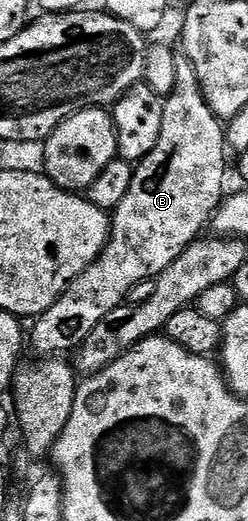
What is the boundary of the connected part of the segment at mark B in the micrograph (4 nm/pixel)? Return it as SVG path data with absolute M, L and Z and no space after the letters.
M183 53L177 54L176 57L176 80L174 81L174 89L170 89L168 95L163 96L164 108L162 109L162 133L158 133L158 145L154 145L154 149L150 149L150 153L139 163L135 164L132 180L130 181L130 190L126 193L126 197L122 197L122 201L116 210L111 212L110 226L108 228L108 244L102 249L102 253L97 259L77 277L74 282L67 287L62 293L62 297L58 297L58 301L54 301L54 305L50 305L50 309L46 309L46 313L42 313L35 320L36 323L30 327L30 347L37 351L40 357L60 357L68 351L75 352L76 348L82 345L82 341L86 341L86 337L90 337L90 333L94 330L94 325L98 325L98 321L102 321L102 317L106 317L106 313L110 313L114 309L125 306L130 289L134 289L134 285L138 285L147 279L155 281L158 276L167 269L168 266L174 265L174 261L178 261L178 257L182 257L182 253L189 247L195 239L201 238L203 227L207 228L212 222L212 216L219 209L222 200L225 198L224 191L224 166L227 165L228 159L224 156L226 152L226 127L210 109L210 105L206 101L206 97L202 93L198 85L198 79L194 73L193 66Z

